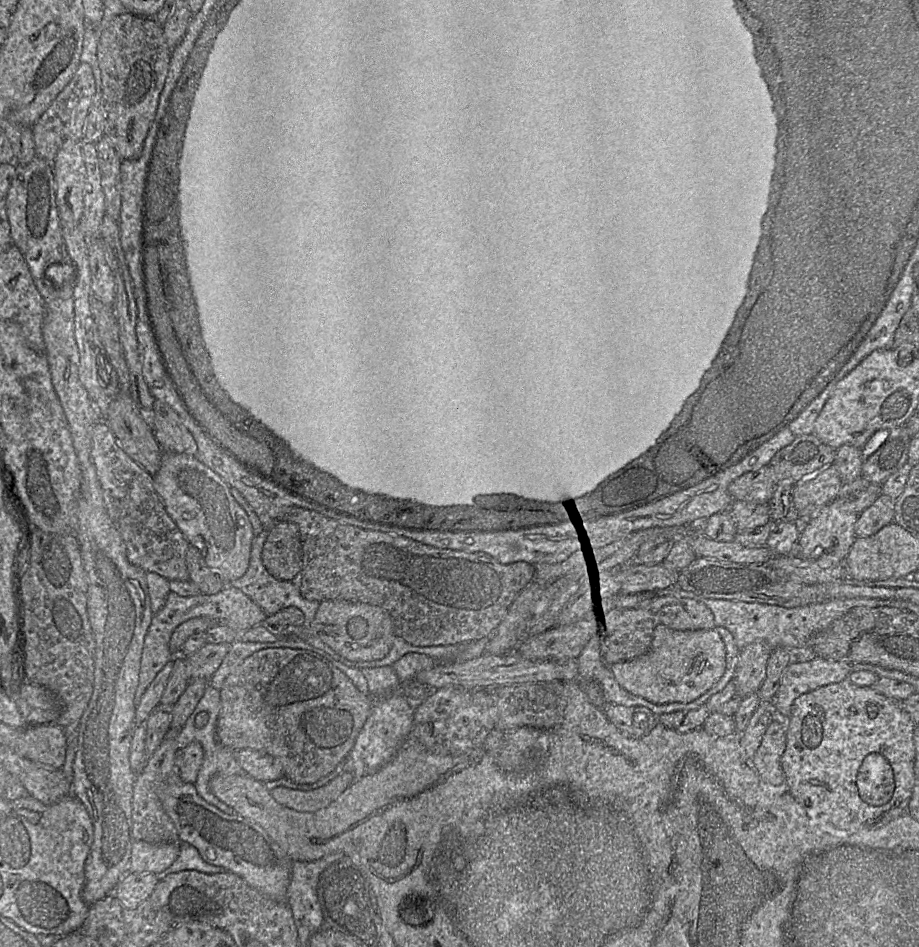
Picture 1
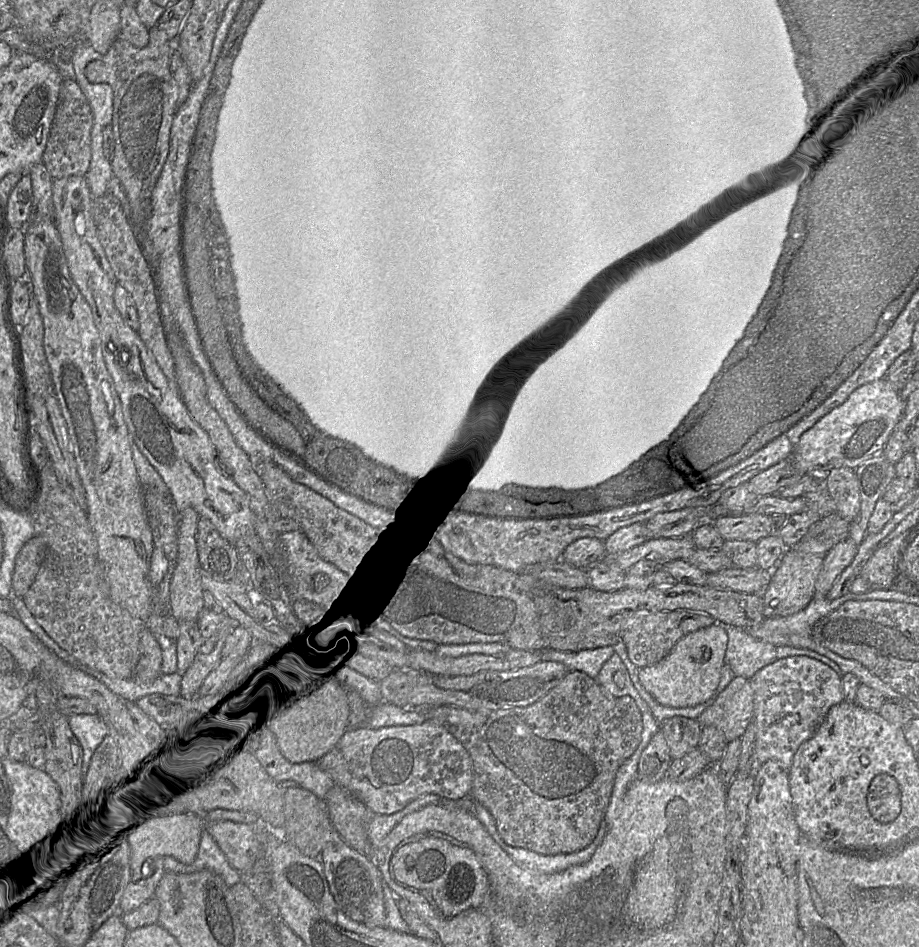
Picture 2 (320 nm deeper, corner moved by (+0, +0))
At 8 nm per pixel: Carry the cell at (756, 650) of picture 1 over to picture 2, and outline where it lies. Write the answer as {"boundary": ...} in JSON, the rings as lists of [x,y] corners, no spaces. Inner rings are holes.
{"boundary":[[[736,676],[697,720],[701,727],[714,726],[721,730],[729,743],[741,739],[753,720],[753,714],[754,695],[751,682]]]}

